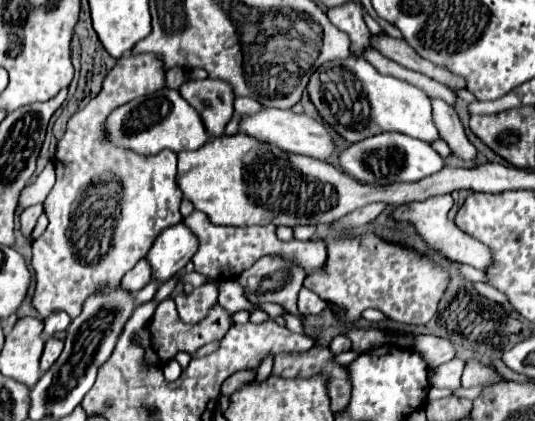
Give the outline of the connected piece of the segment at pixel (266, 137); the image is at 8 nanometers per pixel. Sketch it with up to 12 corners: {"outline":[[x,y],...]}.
{"outline":[[262,108],[240,132],[284,152],[328,160],[334,142],[306,114]]}

